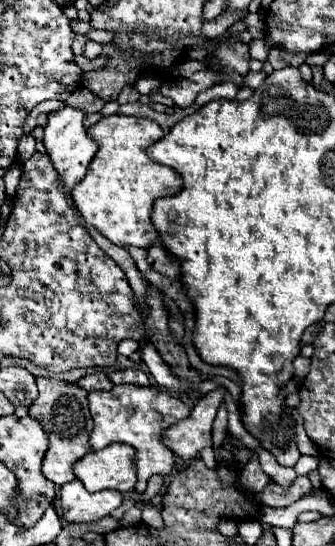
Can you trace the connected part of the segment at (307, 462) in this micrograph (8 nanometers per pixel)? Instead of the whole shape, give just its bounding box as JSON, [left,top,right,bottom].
[295,455,319,476]

